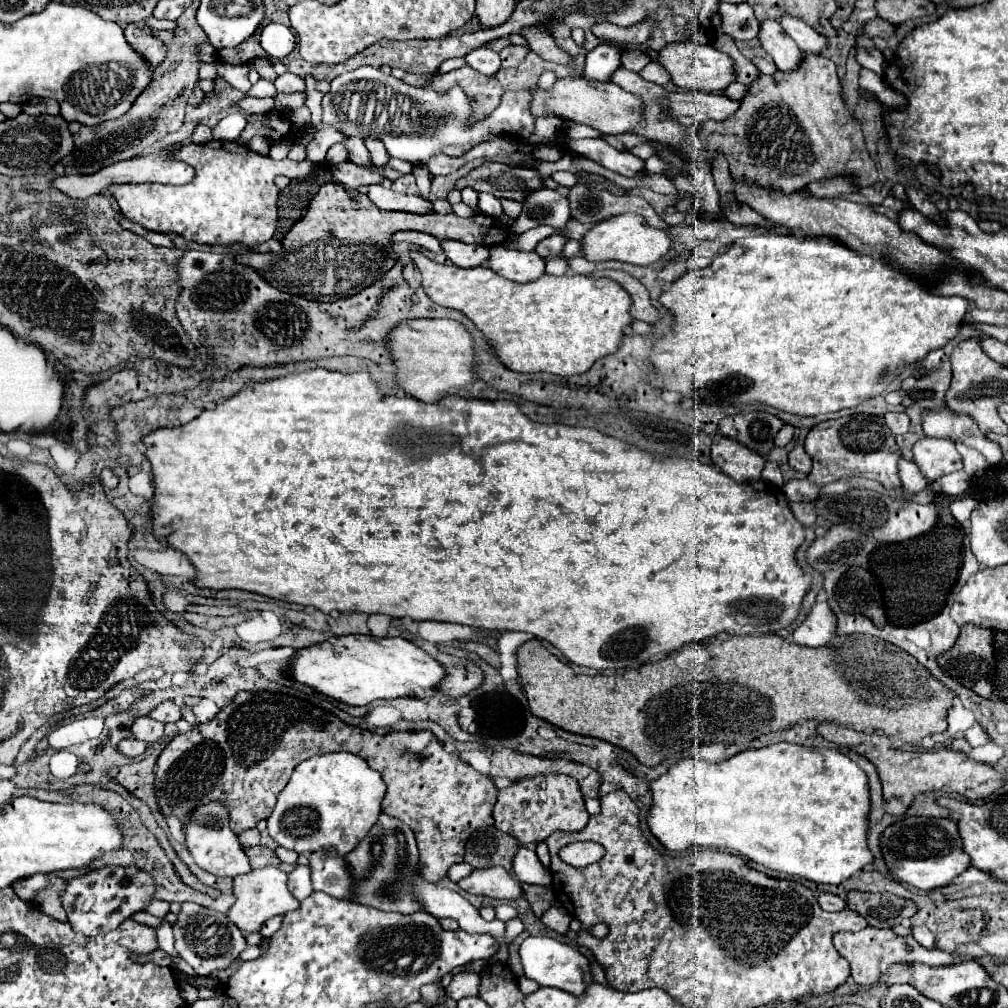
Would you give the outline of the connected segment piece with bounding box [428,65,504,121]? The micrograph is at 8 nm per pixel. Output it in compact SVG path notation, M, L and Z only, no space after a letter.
M464 65L464 67L456 69L456 71L434 77L428 83L428 87L438 89L438 91L446 91L456 83L466 91L466 95L476 99L472 121L484 119L490 111L494 111L494 107L498 105L498 101L500 101L500 97L504 93L504 87L496 77L482 75L476 69L472 69L470 65Z

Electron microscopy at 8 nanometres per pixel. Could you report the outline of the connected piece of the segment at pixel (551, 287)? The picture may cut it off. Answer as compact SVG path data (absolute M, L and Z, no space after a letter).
M412 251L412 261L422 275L428 297L442 307L466 313L486 335L498 359L518 373L586 373L598 359L620 349L622 337L634 321L628 291L608 277L554 277L544 273L532 283L512 283L490 267L462 269L456 265L440 265L422 251Z

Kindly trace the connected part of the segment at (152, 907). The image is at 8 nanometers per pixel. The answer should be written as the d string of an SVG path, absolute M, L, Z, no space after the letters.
M152 899L152 901L148 903L148 907L146 907L146 913L164 919L164 915L168 913L168 903L166 903L166 901L158 901L158 899Z

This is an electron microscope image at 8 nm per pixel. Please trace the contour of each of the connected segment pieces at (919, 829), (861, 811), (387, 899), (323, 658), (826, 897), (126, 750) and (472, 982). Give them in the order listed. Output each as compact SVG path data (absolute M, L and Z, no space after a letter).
M904 817L888 827L882 835L882 851L890 873L908 885L934 891L950 885L954 877L962 875L970 867L968 855L964 855L956 819L936 817Z
M776 743L736 753L722 763L706 763L698 757L682 759L666 775L652 781L650 789L652 809L648 827L670 851L686 851L694 845L728 849L768 869L816 883L842 883L874 861L866 839L868 777L858 763L836 749Z
M380 813L378 823L356 845L356 849L346 855L346 863L352 867L358 879L356 903L398 913L416 913L422 909L420 903L412 899L412 885L408 879L410 873L418 869L418 849L414 831L406 823Z
M374 635L332 637L324 643L304 647L296 653L290 673L296 681L348 705L368 705L376 699L388 701L398 697L416 697L416 691L436 689L446 677L444 665L412 641Z
M820 893L820 895L818 895L818 903L820 903L820 907L822 907L824 911L842 911L842 909L846 907L844 899L840 899L840 897L834 895L834 893Z
M134 737L122 739L122 741L118 743L118 749L120 749L124 755L128 755L128 757L142 755L142 753L146 751L146 747L148 747L148 743L144 743L144 741L138 741L138 739L134 739Z
M456 973L454 981L446 987L448 997L452 997L454 1001L460 1001L462 997L478 995L478 991L480 991L480 975L476 973Z

